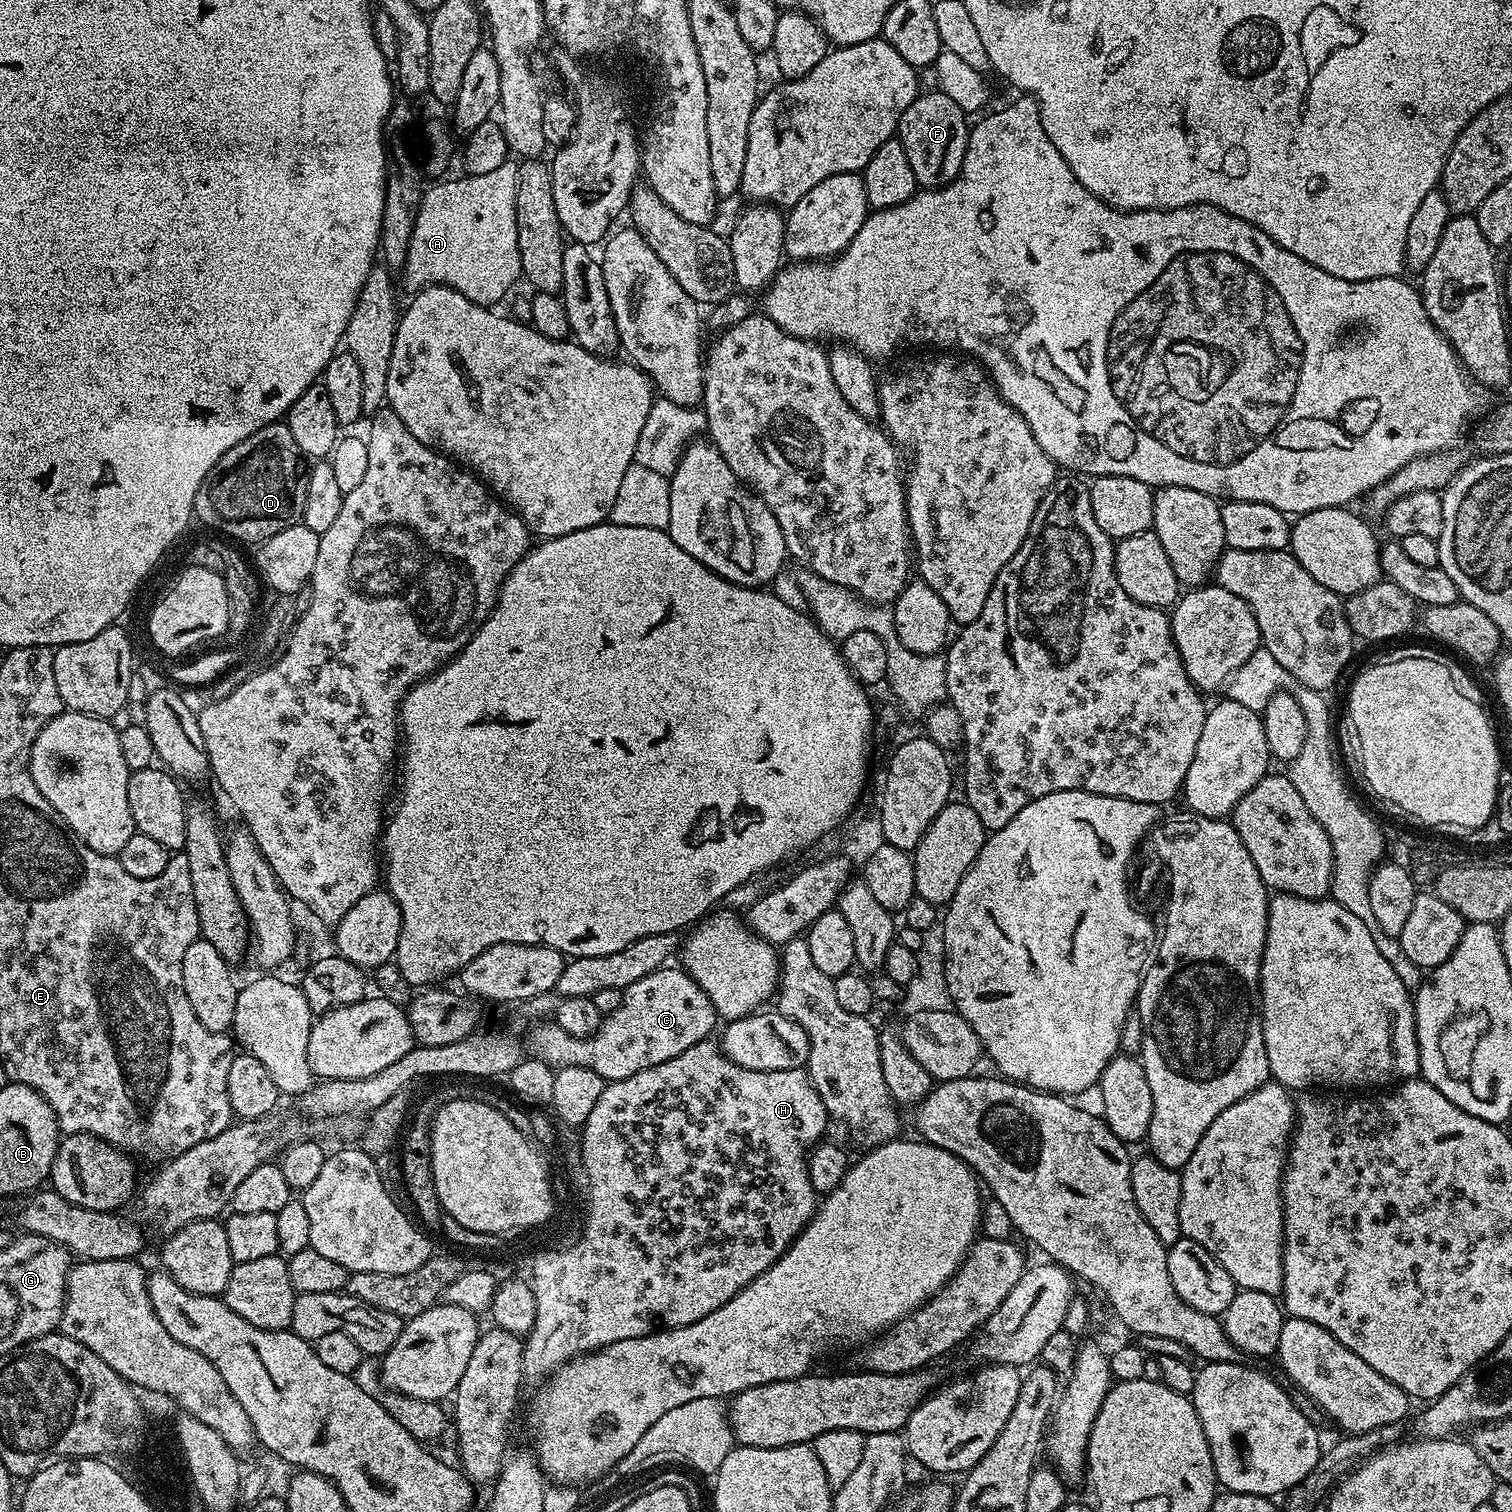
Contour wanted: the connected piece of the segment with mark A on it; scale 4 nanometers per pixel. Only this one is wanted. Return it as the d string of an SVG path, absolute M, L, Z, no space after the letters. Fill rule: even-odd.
M507 162L488 174L464 174L460 178L441 179L421 196L414 234L410 234L410 250L402 269L404 284L411 290L433 286L454 288L458 294L470 298L475 304L496 306L507 294L508 287L522 276L516 225L516 164Z

